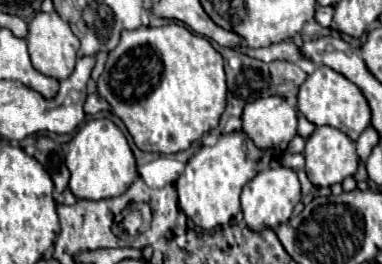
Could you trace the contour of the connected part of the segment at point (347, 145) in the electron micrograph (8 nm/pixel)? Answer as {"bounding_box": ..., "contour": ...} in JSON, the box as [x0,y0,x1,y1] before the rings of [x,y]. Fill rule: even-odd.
{"bounding_box":[306,127,358,187],"contour":[[[316,127],[306,139],[306,175],[316,187],[330,187],[352,177],[358,169],[354,141],[336,127]]]}

